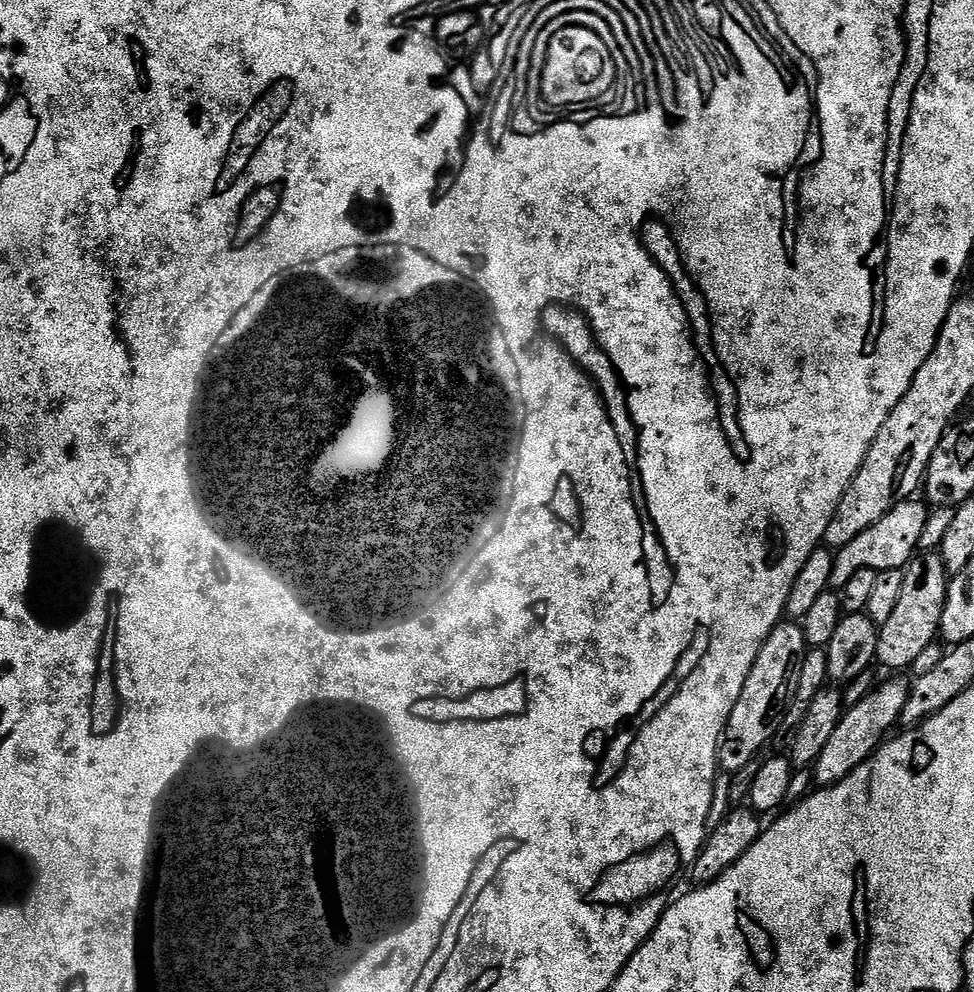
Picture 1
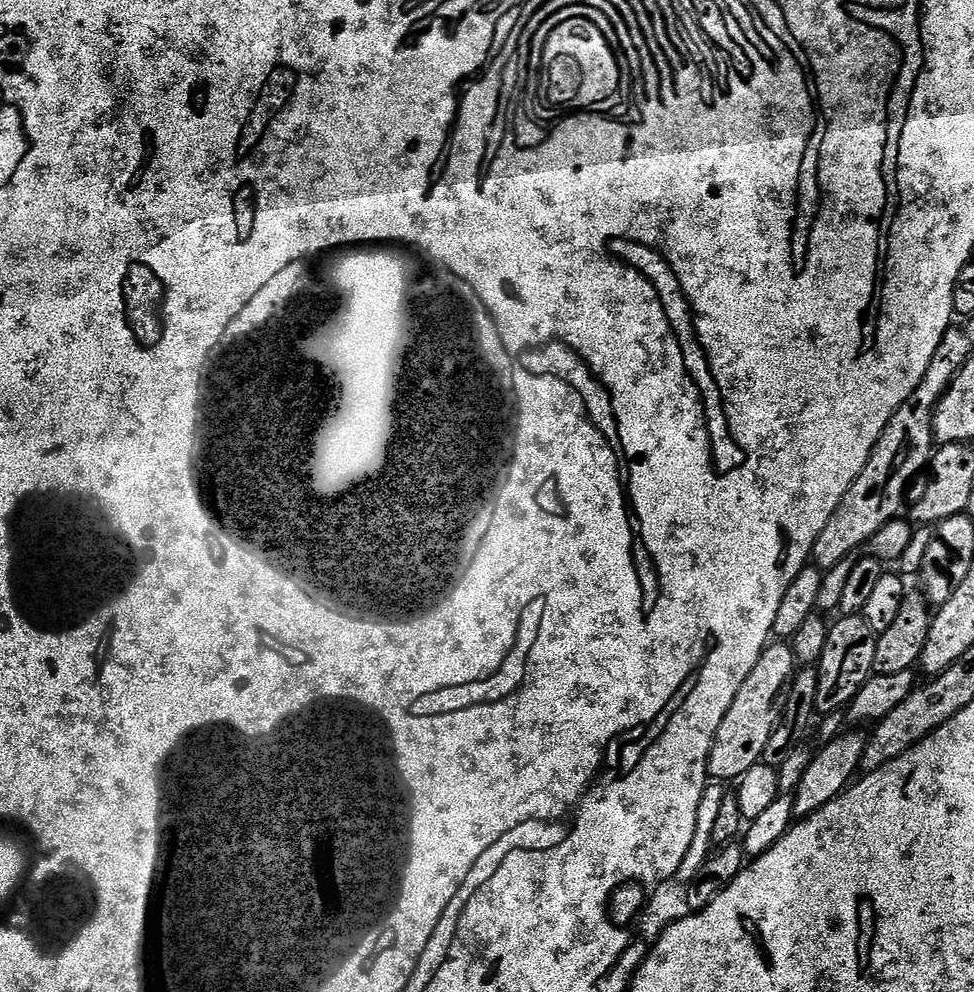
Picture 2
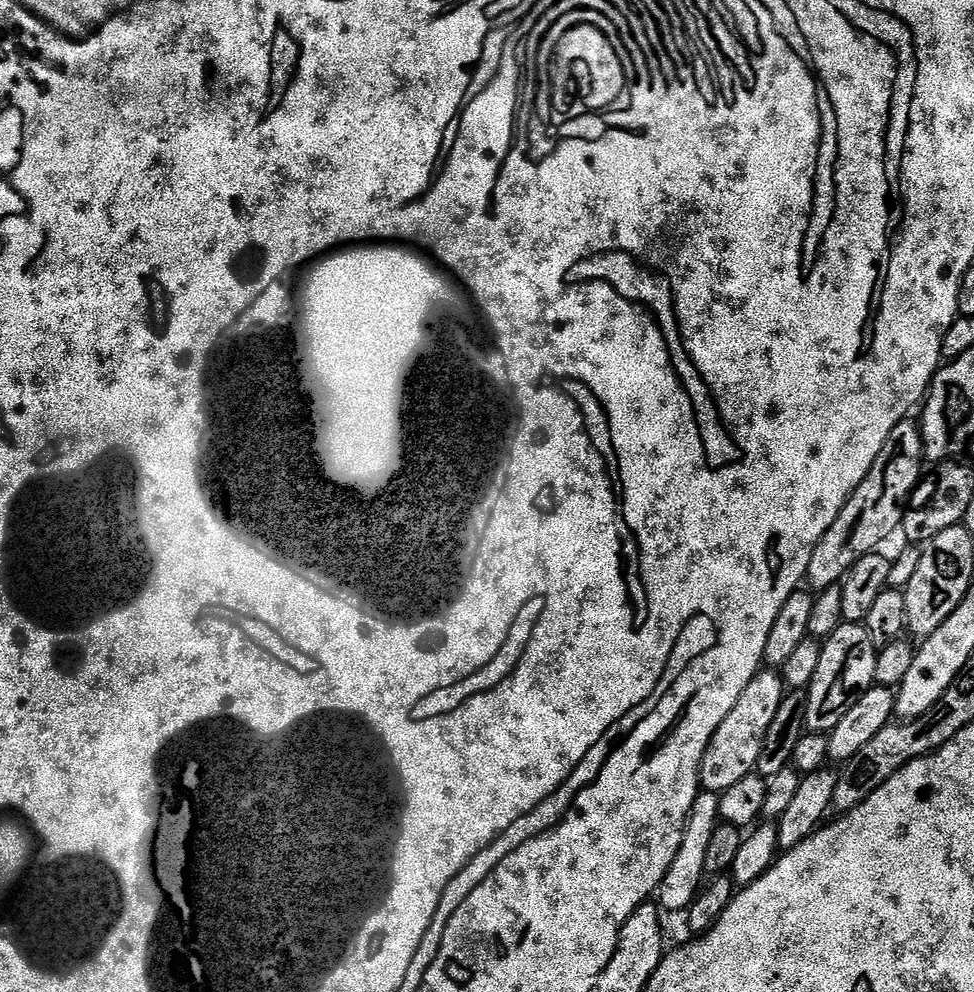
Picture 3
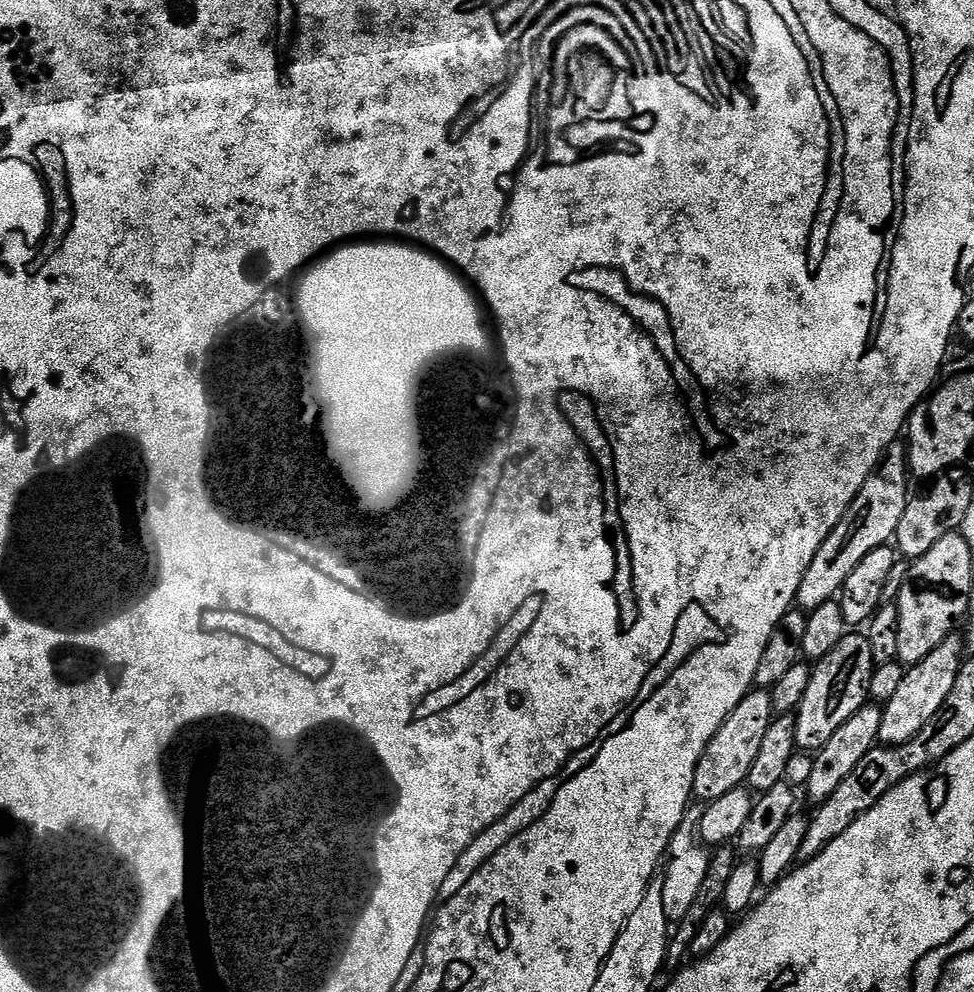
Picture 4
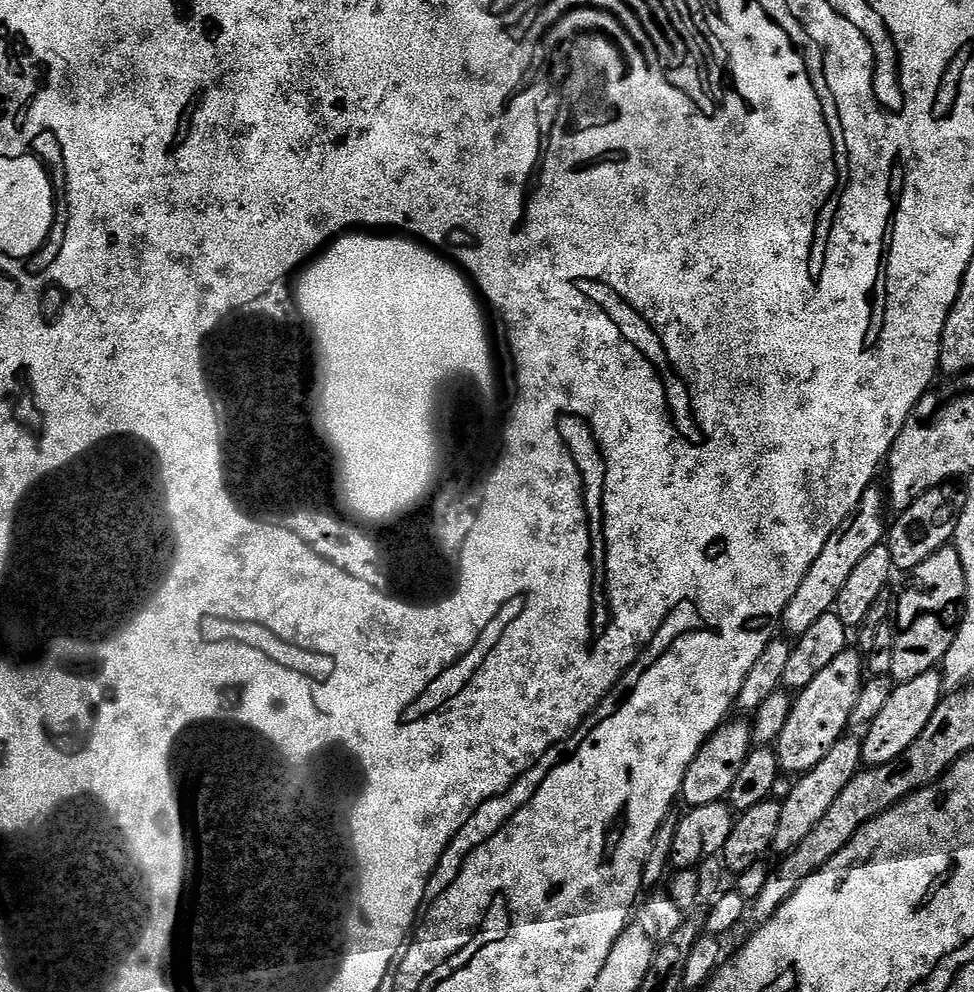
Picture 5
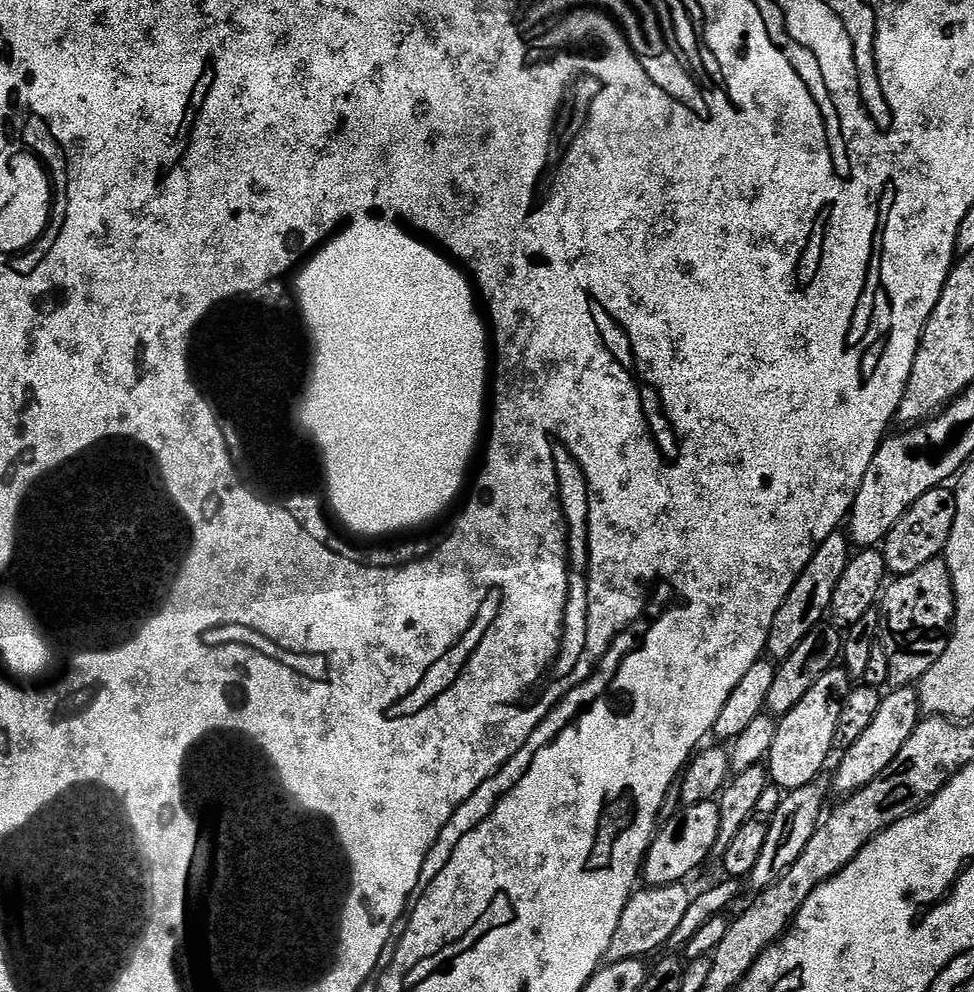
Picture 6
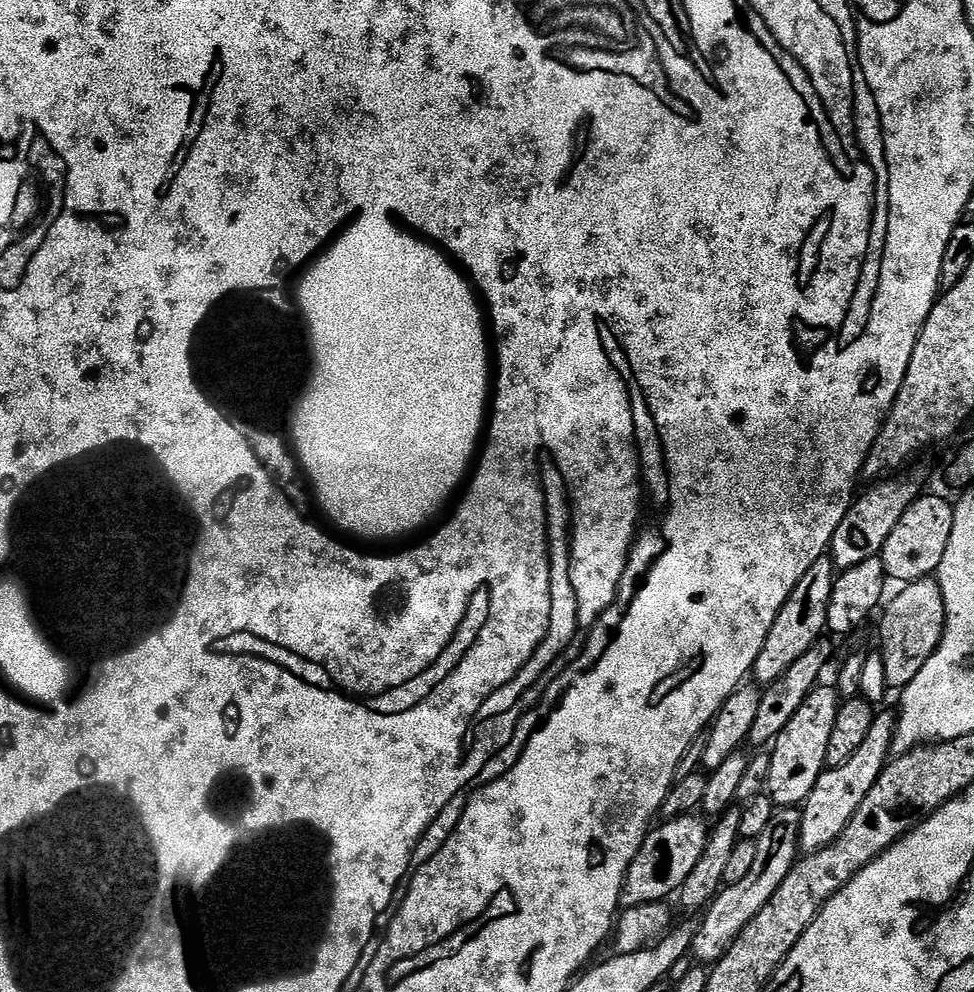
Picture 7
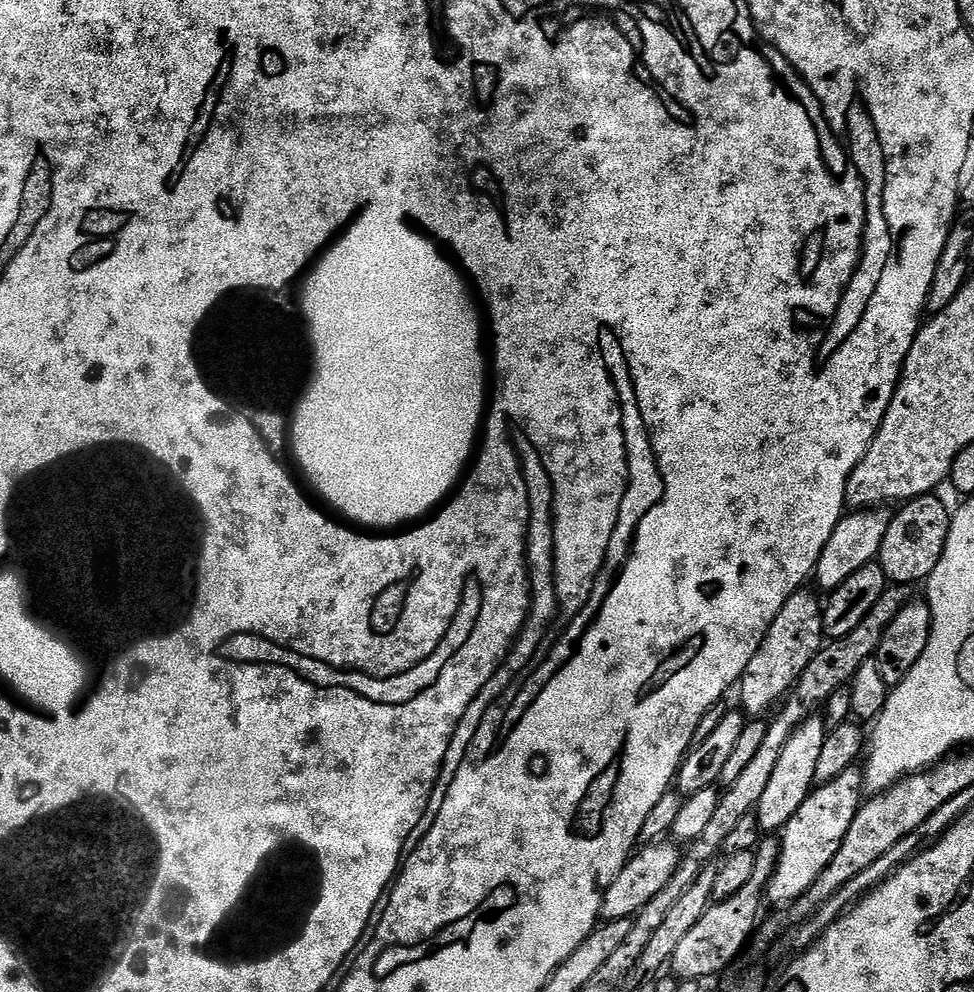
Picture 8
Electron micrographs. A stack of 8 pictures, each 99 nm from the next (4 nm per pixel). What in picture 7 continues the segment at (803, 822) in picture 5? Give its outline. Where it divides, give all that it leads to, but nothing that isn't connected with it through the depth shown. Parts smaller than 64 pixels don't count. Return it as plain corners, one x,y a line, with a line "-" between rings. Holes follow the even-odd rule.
796,806
776,810
766,830
762,831
756,840
758,854
754,857
754,866
750,869
750,874
746,874
742,882
734,882
721,888
720,893
712,899
712,903
703,909
704,921
696,924
696,936
690,949
691,955
701,965
711,966
718,963
726,954
726,950
734,946
734,938
738,938
738,934
742,934
746,926
750,926
754,914
758,914
758,910
762,910
762,906
766,906
766,902
774,898
774,890
778,890
778,886
786,882
786,874
790,874
801,851
800,814
801,809

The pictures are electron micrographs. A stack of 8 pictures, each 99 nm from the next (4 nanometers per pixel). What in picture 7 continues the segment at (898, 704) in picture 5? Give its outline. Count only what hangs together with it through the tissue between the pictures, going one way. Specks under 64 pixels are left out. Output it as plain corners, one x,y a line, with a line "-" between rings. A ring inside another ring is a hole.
877,711
874,718
874,726
870,726
866,739
862,741
862,746
858,746
858,751
854,753
854,758
849,758
847,762
842,762
842,766
828,768
814,782
814,790
804,800
800,814
800,847
805,853
817,852
842,834
854,818
858,806
862,806
862,798
870,794
870,786
878,782
882,770
888,765
890,757
893,755
892,739
896,733
896,716
893,713

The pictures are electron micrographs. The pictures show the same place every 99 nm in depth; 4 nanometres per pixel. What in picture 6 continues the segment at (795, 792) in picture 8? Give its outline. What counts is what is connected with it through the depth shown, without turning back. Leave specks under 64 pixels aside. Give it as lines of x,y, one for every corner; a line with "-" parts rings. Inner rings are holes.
844,666
834,667
826,674
822,674
822,678
818,678
818,682
814,682
810,694
806,694
806,698
802,698
802,702
798,702
798,706
794,706
794,710
790,710
786,715
779,717
774,734
774,746
770,746
770,754
766,761
771,783
775,787
781,790
801,788
823,773
820,771
823,770
828,755
833,755
834,752
832,743
834,742
834,734
838,730
840,705
844,703
844,699
847,698
853,687
854,680
848,675
847,669

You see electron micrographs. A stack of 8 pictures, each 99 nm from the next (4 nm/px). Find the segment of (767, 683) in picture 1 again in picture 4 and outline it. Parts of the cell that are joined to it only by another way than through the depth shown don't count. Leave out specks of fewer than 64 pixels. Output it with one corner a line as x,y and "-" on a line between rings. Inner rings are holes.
749,691
744,700
738,702
738,706
714,734
714,738
710,738
702,758
696,763
692,794
697,801
711,802
722,798
722,794
730,794
730,790
741,787
747,781
750,766
754,766
754,758
758,758
762,737
766,730
770,730
773,719
772,697
767,691

